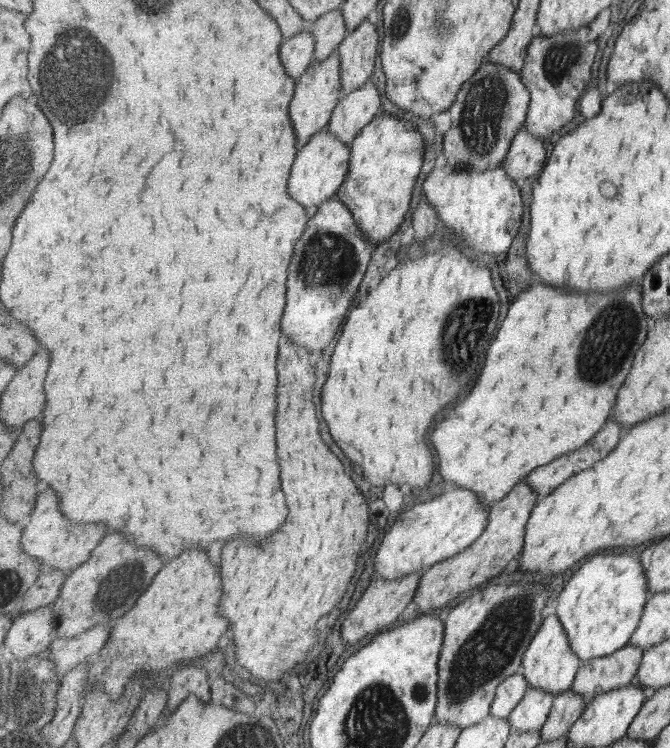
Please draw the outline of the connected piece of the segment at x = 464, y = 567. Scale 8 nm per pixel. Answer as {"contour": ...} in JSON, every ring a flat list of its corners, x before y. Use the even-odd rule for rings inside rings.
{"contour":[[525,480,515,486,502,501,495,503,490,510,490,524,487,525,486,532,473,545,424,571,412,600,416,604,415,615,441,611,462,594,468,595,498,577,501,570,522,552,526,544,527,523,540,499,541,496,534,491,534,487,527,485]]}

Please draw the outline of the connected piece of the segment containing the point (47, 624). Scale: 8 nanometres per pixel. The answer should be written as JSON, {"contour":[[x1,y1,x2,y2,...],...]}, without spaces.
{"contour":[[52,605,21,612,14,618,5,642,5,648,9,648,13,657,24,660,32,654,47,655,58,636,58,618]]}

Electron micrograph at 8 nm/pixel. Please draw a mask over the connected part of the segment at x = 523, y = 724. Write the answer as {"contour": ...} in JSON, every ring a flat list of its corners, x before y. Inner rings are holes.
{"contour":[[529,688,526,697,511,712,509,723,517,732,535,732,542,730,550,718,556,696,541,689]]}

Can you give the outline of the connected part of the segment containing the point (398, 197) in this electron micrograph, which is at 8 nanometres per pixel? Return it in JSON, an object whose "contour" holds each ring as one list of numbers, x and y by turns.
{"contour":[[381,112,355,137,352,142,350,172,347,173,346,181,341,185,337,196,353,212,355,222,363,230,363,234,373,242,385,243,403,224,411,208,411,198,417,184,417,176,421,174,423,168,423,160,425,160,425,138,417,131,417,126,413,122,405,122,402,116,397,118]]}

